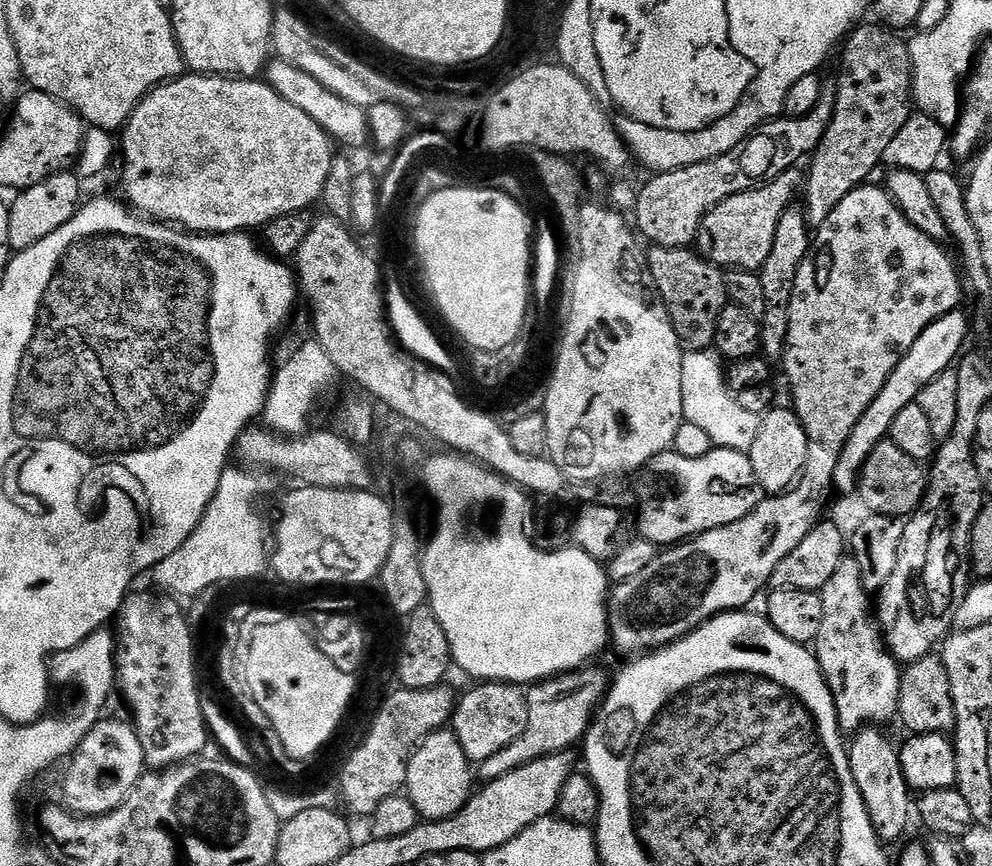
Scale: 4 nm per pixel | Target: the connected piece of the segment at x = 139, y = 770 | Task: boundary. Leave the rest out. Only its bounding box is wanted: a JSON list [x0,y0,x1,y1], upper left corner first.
[62,718,146,816]

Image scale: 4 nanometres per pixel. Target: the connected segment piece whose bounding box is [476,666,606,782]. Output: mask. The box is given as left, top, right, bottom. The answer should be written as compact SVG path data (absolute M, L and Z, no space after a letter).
M585 666L575 672L566 672L563 676L554 676L551 680L539 681L527 689L528 694L528 721L526 730L506 750L498 750L494 758L486 758L477 769L477 777L487 782L494 778L502 777L503 774L510 774L510 770L518 770L518 766L526 766L543 756L549 756L555 752L567 752L575 749L583 741L588 725L592 723L605 695L606 684L600 681L598 673L592 666Z

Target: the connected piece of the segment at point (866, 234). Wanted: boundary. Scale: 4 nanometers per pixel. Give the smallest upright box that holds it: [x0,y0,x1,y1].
[608,182,966,658]

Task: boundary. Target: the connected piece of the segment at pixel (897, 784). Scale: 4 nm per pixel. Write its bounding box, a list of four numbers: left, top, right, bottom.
[848,726,914,846]

